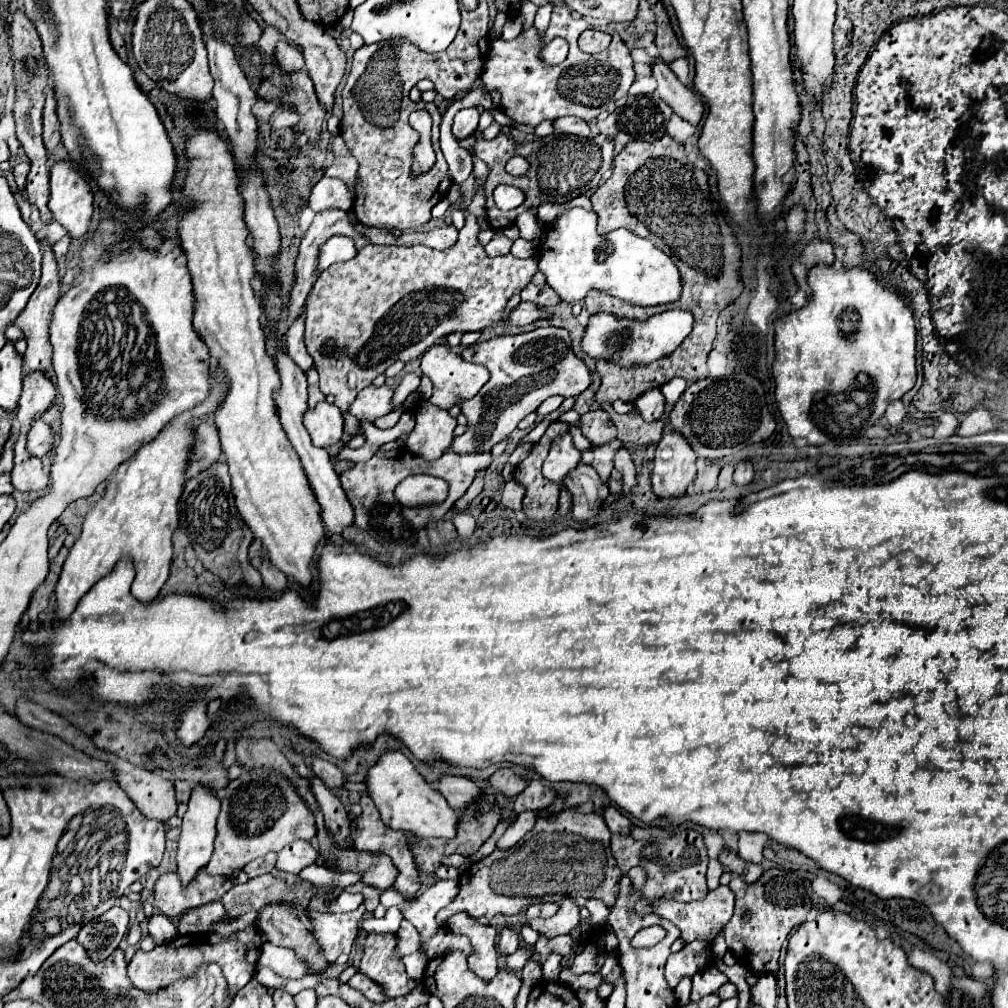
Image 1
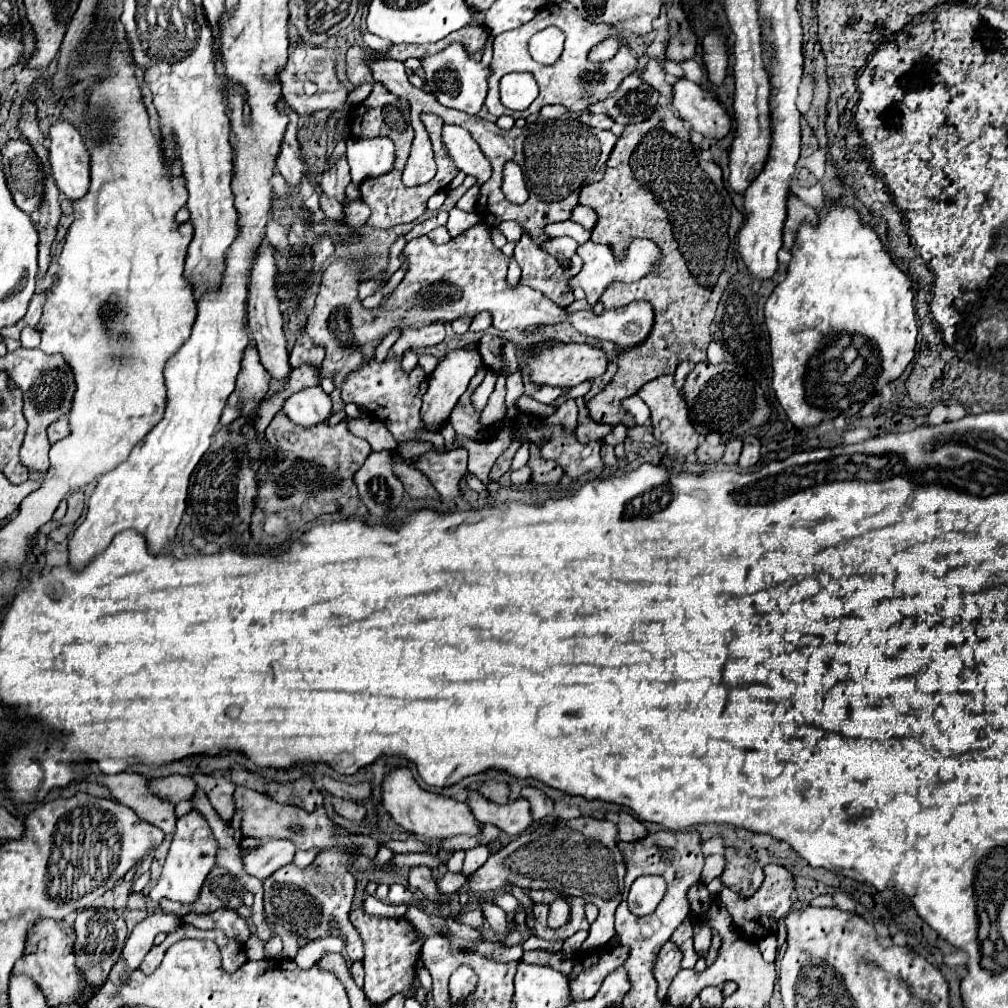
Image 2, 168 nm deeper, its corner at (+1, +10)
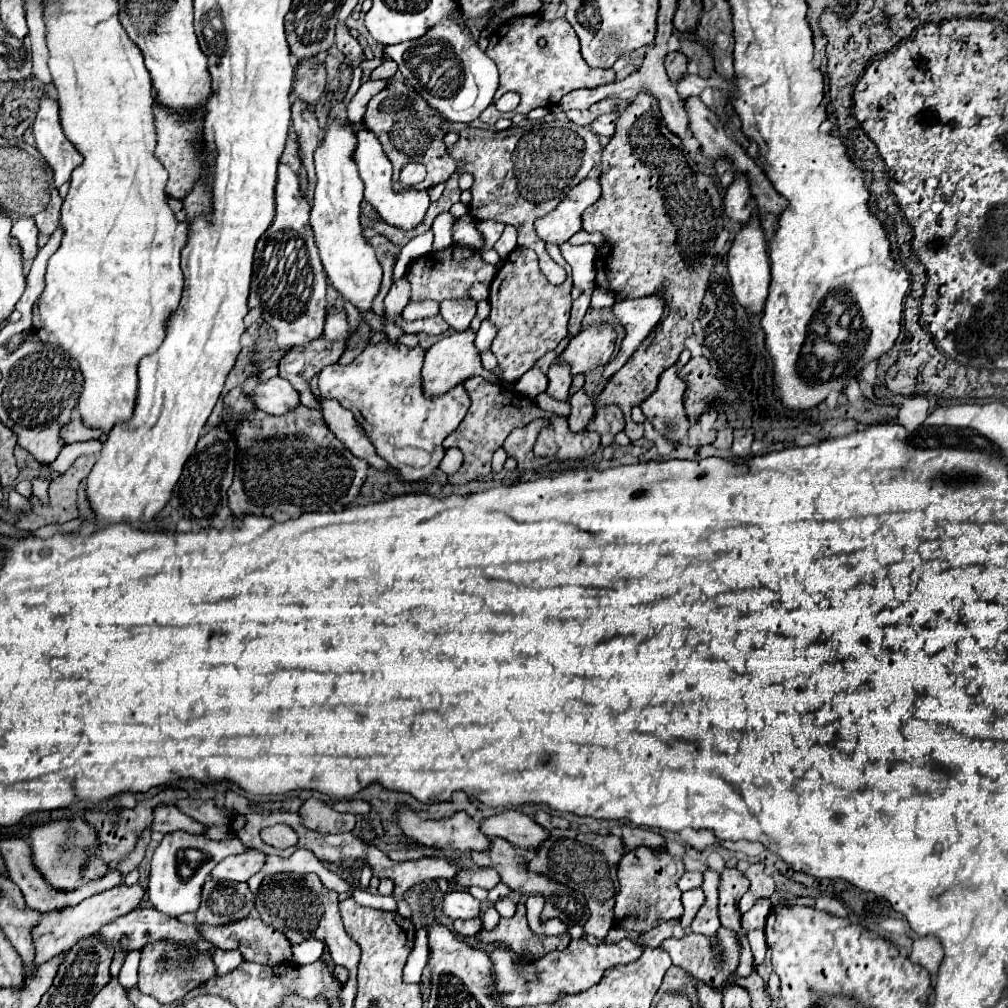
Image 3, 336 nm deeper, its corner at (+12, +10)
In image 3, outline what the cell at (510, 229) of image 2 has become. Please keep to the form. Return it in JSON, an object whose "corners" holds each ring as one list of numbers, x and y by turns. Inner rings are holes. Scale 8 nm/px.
{"corners":[[508,225,508,227,504,229,504,233,502,233,502,237,496,241,494,249,498,251,498,255,500,255,502,259,506,259,506,257,516,249,516,229,514,229,512,225]]}

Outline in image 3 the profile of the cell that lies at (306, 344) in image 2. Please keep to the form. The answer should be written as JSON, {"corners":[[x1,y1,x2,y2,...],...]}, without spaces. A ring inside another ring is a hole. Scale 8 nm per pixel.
{"corners":[[280,165,276,185,276,219,256,245,248,305,262,309,262,317,270,317,270,325,276,329,276,341,284,349,306,345,312,339,318,339,326,319,328,281,322,271,312,227,308,223,310,207,312,205,300,191,296,173,288,165],[284,317,296,319,288,321]]}

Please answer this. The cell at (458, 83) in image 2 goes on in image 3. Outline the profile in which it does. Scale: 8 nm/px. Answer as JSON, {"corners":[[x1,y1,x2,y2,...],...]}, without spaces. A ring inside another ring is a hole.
{"corners":[[444,19,436,23,436,27,430,27,420,39,384,47,384,53,398,63,406,83,448,121,470,125,492,103,498,89,496,63,492,63,492,59,478,47,462,19]]}

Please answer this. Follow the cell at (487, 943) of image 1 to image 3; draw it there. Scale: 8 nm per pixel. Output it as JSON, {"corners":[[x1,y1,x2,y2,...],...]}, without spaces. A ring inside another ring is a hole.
{"corners":[[470,919,470,921,454,921,454,931,466,937,476,935,482,929,482,919]]}

